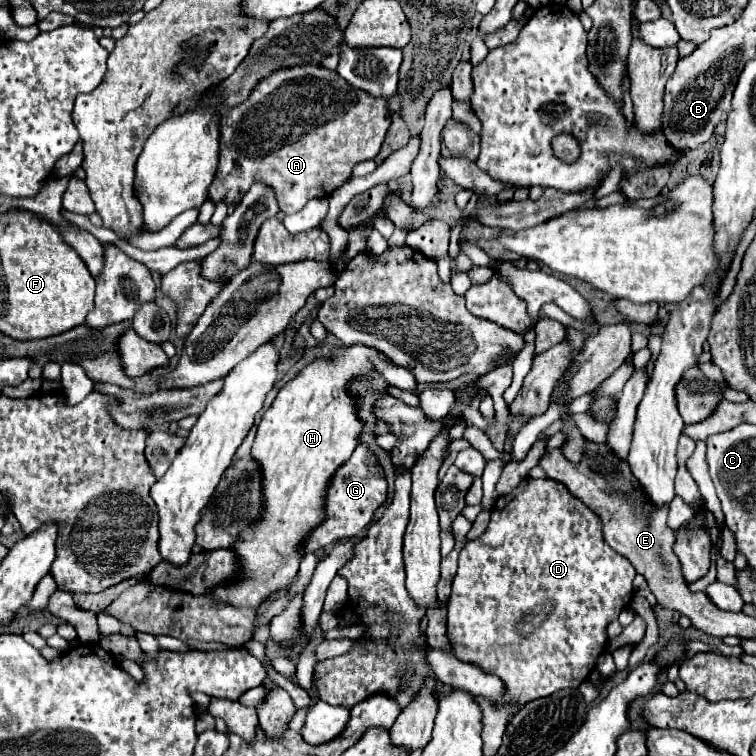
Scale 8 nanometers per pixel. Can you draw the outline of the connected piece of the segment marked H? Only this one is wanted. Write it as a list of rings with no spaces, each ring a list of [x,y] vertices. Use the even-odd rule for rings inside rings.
[[[364,345],[334,349],[330,359],[312,361],[288,381],[272,407],[264,413],[250,455],[260,463],[266,507],[262,507],[260,519],[250,523],[230,547],[236,551],[236,559],[240,559],[242,565],[240,579],[236,579],[238,583],[210,591],[214,601],[256,609],[270,595],[288,587],[296,577],[304,557],[306,535],[326,519],[324,495],[330,481],[350,459],[362,431],[354,409],[356,399],[346,393],[346,383],[374,369],[366,361],[366,357],[372,355],[378,355],[378,351]]]

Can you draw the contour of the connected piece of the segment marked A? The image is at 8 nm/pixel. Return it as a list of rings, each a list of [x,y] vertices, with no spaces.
[[[314,63],[274,71],[260,79],[260,85],[254,87],[248,101],[240,107],[220,107],[220,115],[220,159],[216,179],[212,181],[212,187],[208,187],[208,199],[214,205],[220,201],[236,205],[244,199],[252,183],[264,183],[274,189],[278,207],[286,215],[300,211],[310,199],[330,197],[350,179],[354,165],[376,159],[392,123],[386,99],[376,99],[346,83],[336,71]]]

